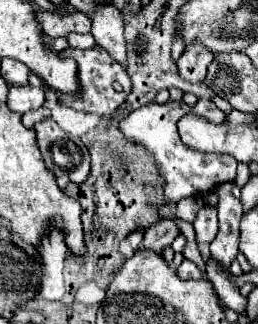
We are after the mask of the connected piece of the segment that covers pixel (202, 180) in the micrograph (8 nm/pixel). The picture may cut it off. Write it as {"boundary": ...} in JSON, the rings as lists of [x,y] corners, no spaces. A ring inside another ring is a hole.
{"boundary":[[[168,100],[166,104],[158,104],[158,102],[146,104],[146,106],[130,112],[130,116],[126,116],[120,122],[120,128],[124,130],[124,136],[142,144],[142,146],[146,146],[154,154],[154,158],[158,160],[160,172],[164,174],[164,180],[166,180],[164,192],[166,192],[166,198],[170,202],[178,202],[186,196],[196,196],[196,192],[206,194],[206,192],[214,190],[216,184],[234,182],[234,178],[236,178],[236,164],[238,162],[236,162],[234,156],[196,152],[194,148],[188,148],[180,140],[176,122],[188,112],[196,112],[196,114],[208,118],[210,122],[222,122],[222,118],[224,118],[224,112],[218,110],[212,100],[198,100],[194,106],[188,106],[182,100],[180,102]]]}

